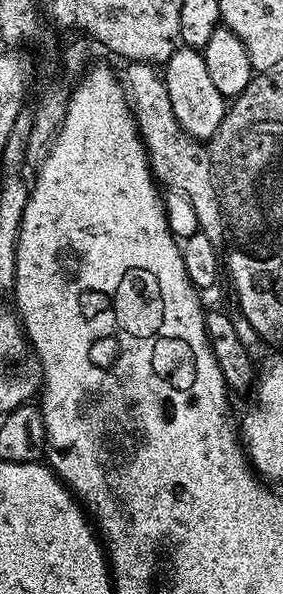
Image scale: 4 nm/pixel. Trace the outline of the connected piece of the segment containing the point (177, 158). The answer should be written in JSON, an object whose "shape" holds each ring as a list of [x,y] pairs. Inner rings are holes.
{"shape":[[[133,61],[124,66],[121,69],[123,90],[127,92],[127,100],[131,103],[131,110],[135,112],[139,135],[147,149],[147,161],[156,180],[164,186],[167,184],[168,190],[187,196],[193,212],[197,214],[199,232],[208,237],[215,249],[222,250],[223,244],[229,241],[229,224],[218,199],[217,187],[214,186],[207,145],[196,137],[189,136],[181,123],[177,123],[177,115],[173,115],[173,103],[169,103],[169,91],[160,70],[154,64]]]}

